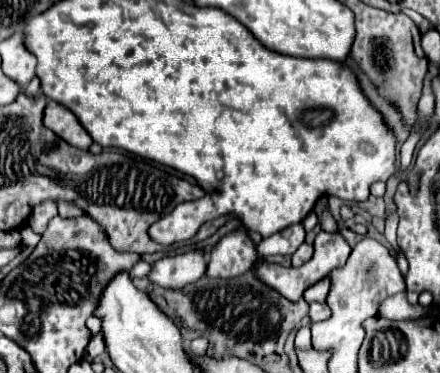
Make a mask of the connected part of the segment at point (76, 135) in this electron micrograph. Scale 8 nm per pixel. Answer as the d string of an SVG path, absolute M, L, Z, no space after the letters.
M48 101L44 109L44 125L78 149L88 149L92 145L90 135L74 117L74 113L56 101Z

